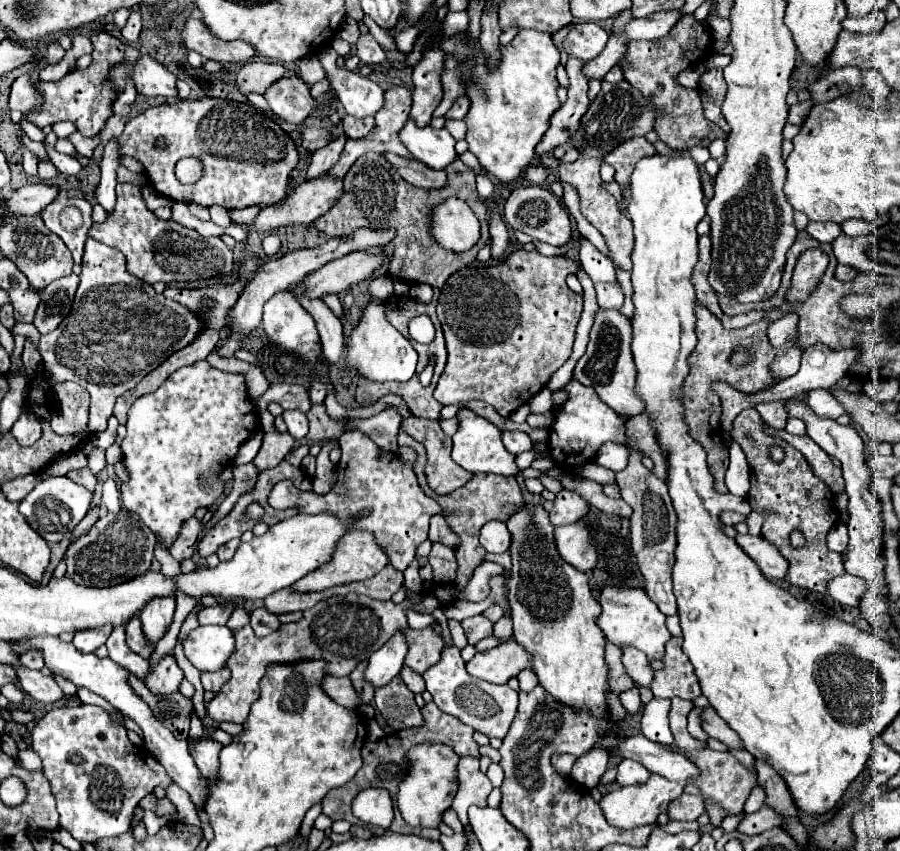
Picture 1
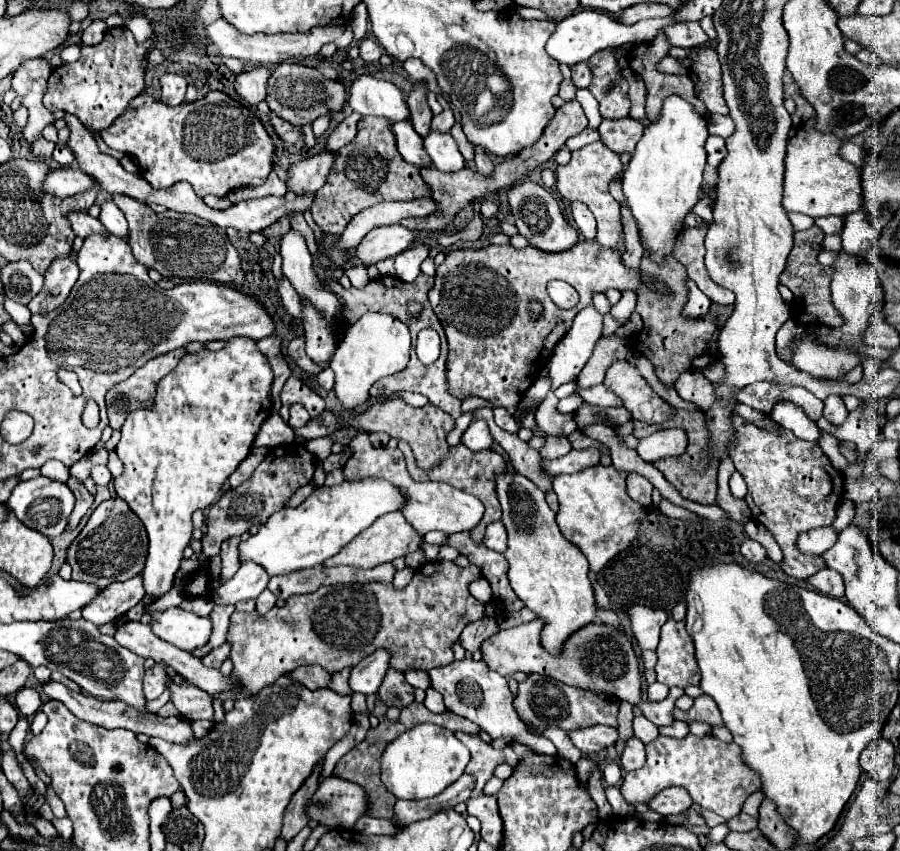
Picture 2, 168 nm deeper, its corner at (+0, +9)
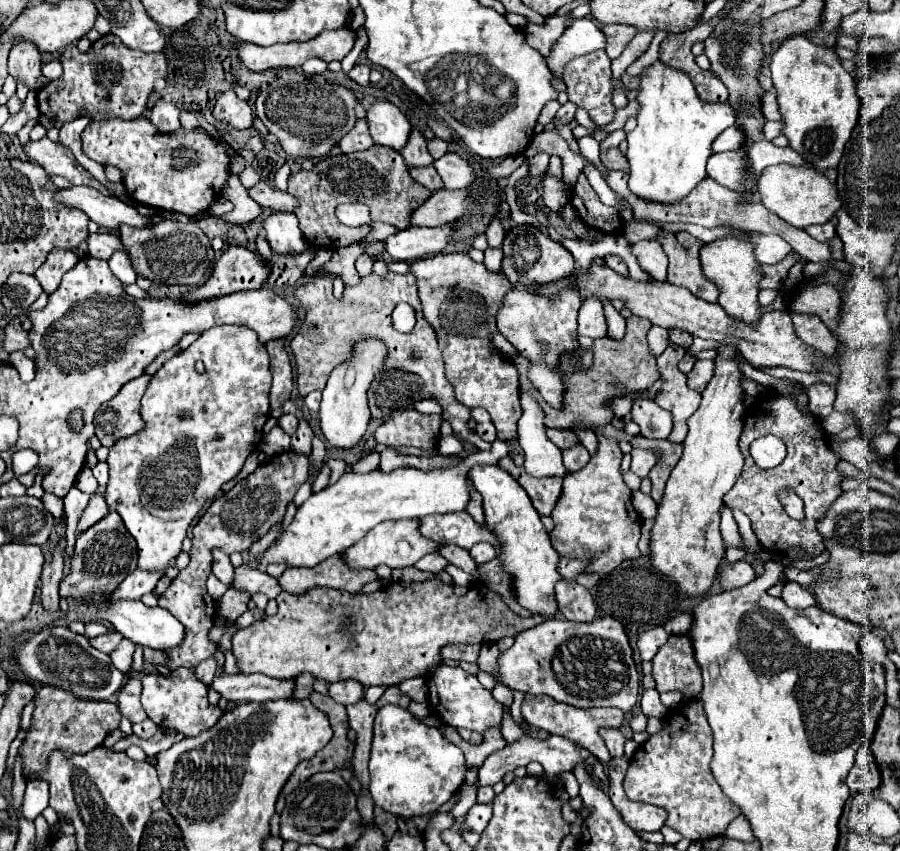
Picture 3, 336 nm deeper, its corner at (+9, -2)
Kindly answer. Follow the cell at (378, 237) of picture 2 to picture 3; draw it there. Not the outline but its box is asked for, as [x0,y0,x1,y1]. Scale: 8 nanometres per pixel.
[386,224,454,260]

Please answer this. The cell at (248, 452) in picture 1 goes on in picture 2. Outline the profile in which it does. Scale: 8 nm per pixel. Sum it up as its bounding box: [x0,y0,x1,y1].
[255,413,295,447]

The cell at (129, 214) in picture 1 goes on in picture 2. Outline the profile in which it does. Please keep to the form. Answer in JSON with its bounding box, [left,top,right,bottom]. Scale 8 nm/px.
[113,193,245,287]

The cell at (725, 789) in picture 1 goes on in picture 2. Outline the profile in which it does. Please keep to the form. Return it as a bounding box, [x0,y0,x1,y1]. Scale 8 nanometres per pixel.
[619,735,761,819]

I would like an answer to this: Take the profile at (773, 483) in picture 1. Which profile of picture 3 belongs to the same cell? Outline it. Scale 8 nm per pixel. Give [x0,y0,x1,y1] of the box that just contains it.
[724,390,844,554]

